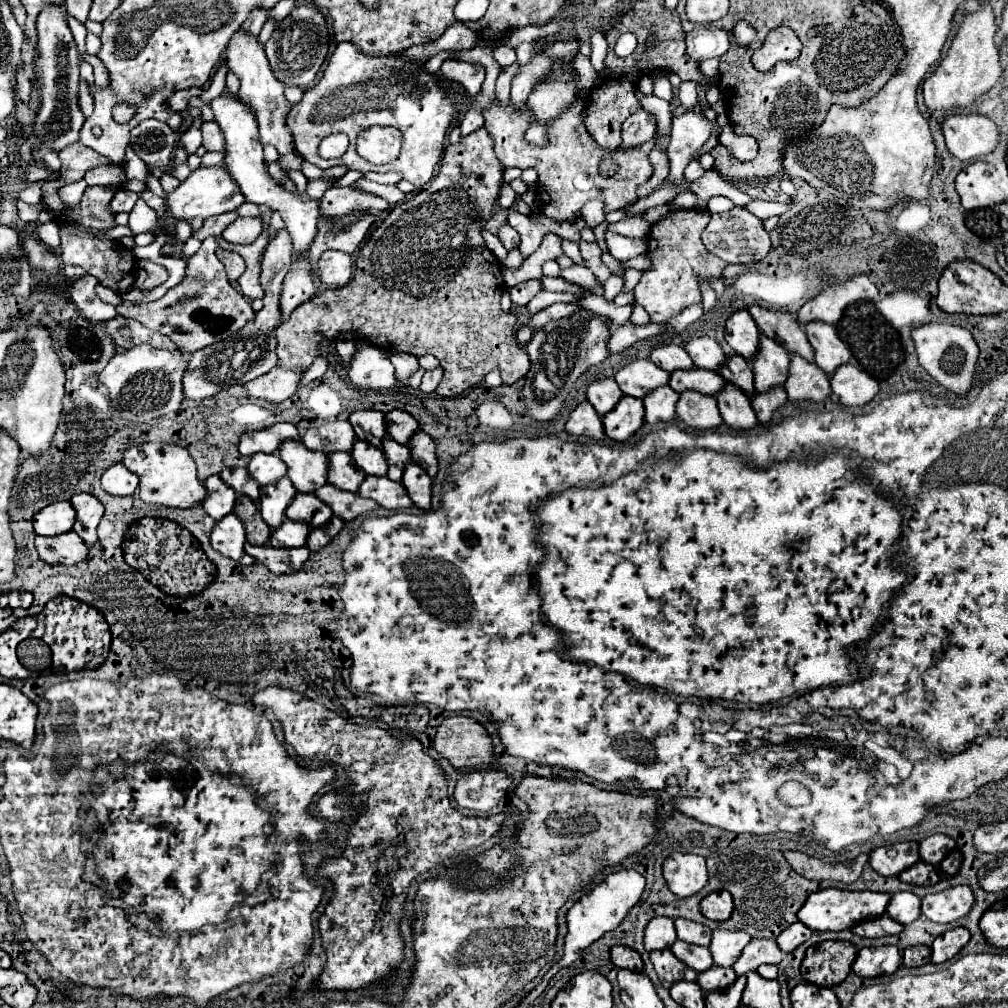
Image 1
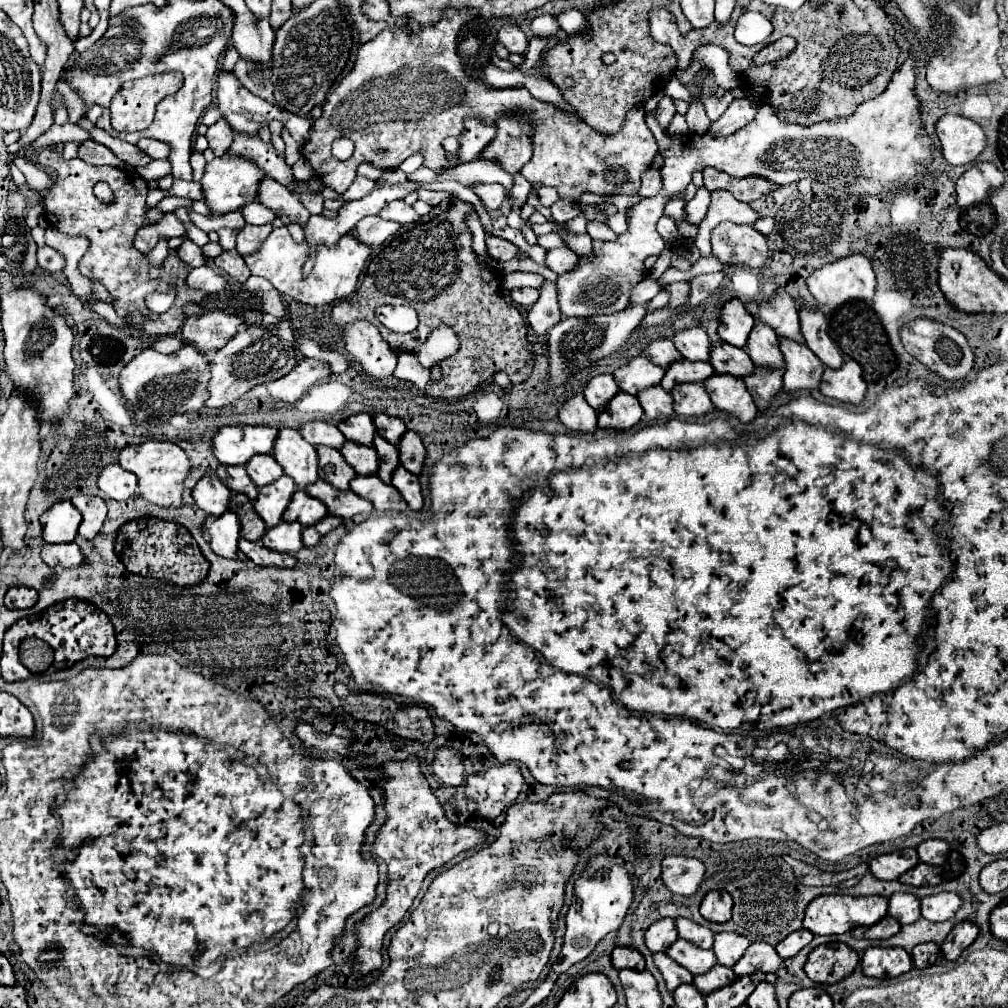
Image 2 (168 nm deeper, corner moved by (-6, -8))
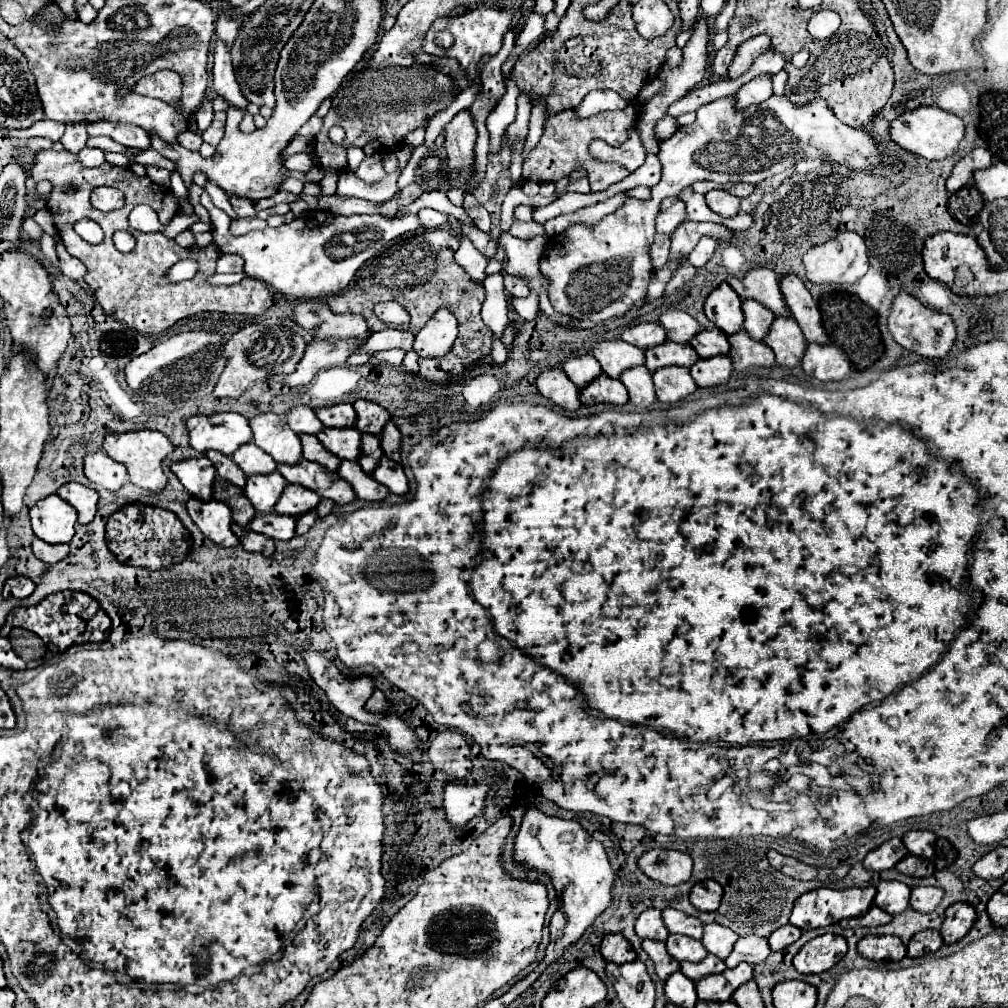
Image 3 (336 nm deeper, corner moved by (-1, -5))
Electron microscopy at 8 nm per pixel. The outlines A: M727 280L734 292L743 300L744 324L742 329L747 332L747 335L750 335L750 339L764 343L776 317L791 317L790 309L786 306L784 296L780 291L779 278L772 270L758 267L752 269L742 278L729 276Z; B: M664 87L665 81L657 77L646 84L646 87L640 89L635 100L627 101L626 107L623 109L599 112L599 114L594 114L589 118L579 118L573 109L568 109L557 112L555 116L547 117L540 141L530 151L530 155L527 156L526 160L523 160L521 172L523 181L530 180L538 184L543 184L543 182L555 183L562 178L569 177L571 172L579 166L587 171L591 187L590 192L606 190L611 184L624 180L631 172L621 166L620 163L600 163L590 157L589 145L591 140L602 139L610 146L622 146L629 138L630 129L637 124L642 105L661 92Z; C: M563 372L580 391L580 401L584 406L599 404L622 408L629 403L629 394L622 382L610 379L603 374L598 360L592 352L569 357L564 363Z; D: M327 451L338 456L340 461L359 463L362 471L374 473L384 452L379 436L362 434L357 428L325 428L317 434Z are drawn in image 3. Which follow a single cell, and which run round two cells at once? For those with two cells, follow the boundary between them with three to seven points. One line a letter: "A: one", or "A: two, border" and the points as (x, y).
A: two, border (743, 300), (748, 298), (755, 299), (776, 316)
B: one
C: two, border (603, 374), (591, 382), (580, 391)
D: two, border (362, 434), (361, 453), (357, 459), (358, 462)

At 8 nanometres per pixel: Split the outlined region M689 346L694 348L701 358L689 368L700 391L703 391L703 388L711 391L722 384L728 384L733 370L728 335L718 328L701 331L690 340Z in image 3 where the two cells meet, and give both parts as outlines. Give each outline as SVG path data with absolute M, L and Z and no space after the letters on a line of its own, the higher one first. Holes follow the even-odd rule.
M718 328L698 332L690 345L701 359L710 359L714 356L730 355L731 346L728 335Z
M726 355L698 360L689 369L694 383L699 386L699 390L703 391L703 388L708 388L706 391L711 391L722 384L728 384L733 366L730 355Z

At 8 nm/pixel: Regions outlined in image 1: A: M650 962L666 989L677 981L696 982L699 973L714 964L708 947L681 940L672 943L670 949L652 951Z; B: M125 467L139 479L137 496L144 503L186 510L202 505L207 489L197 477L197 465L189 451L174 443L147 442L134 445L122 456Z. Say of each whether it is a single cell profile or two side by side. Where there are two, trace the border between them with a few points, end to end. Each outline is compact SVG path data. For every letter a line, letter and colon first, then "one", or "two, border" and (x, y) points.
A: two, border (669, 950), (684, 962), (698, 973)
B: one

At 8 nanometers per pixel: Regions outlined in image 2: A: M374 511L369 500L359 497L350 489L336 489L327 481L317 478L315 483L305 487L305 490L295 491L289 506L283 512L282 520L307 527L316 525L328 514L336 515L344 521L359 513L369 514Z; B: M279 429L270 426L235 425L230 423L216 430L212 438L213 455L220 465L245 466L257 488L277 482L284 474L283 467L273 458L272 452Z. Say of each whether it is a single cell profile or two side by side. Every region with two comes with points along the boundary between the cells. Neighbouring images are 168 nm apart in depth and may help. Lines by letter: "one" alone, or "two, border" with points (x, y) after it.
A: two, border (303, 490), (318, 498), (324, 504), (328, 513)
B: two, border (271, 454), (255, 454), (243, 465)

